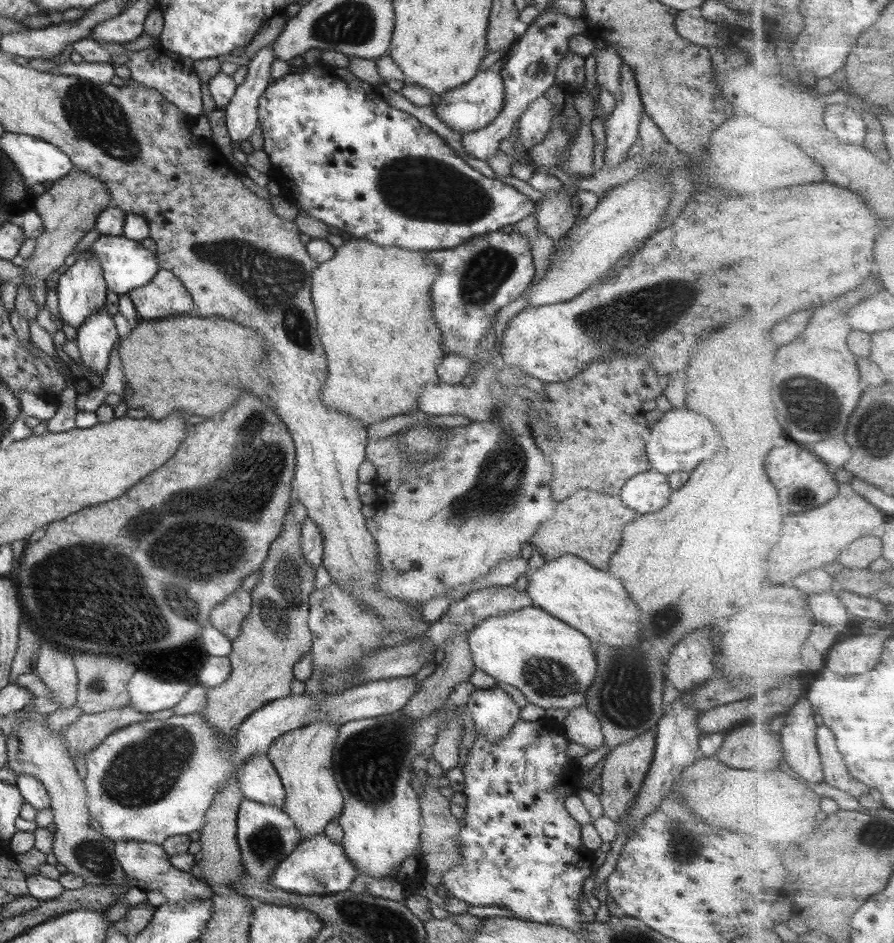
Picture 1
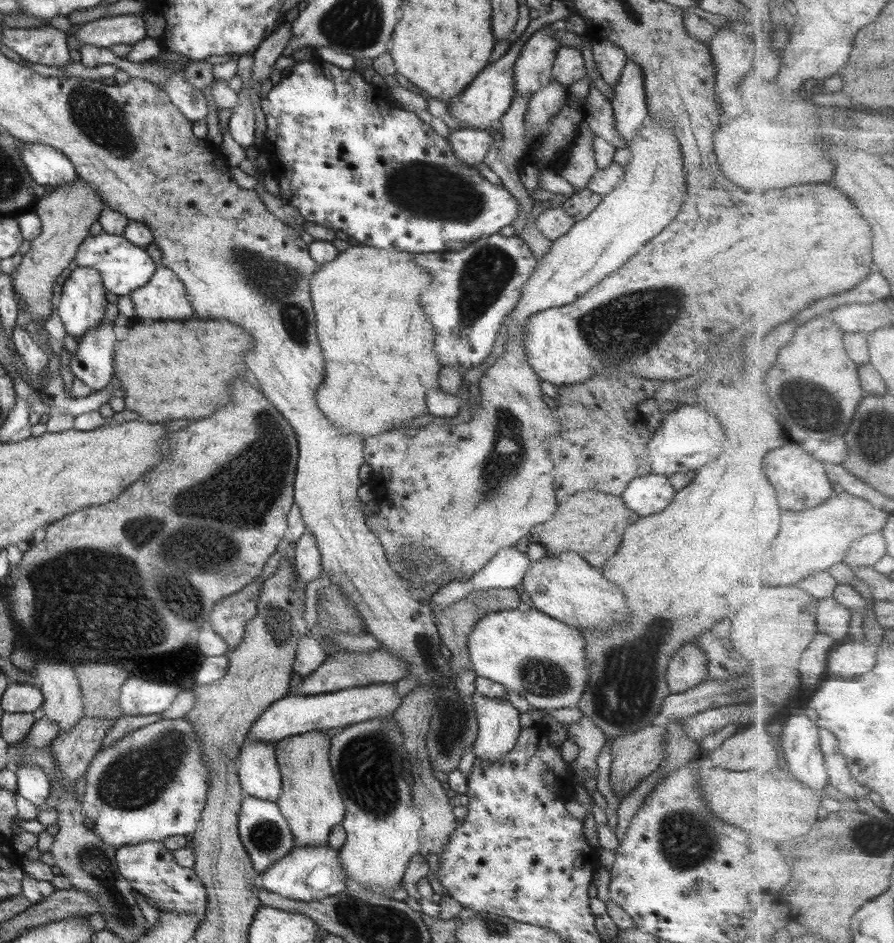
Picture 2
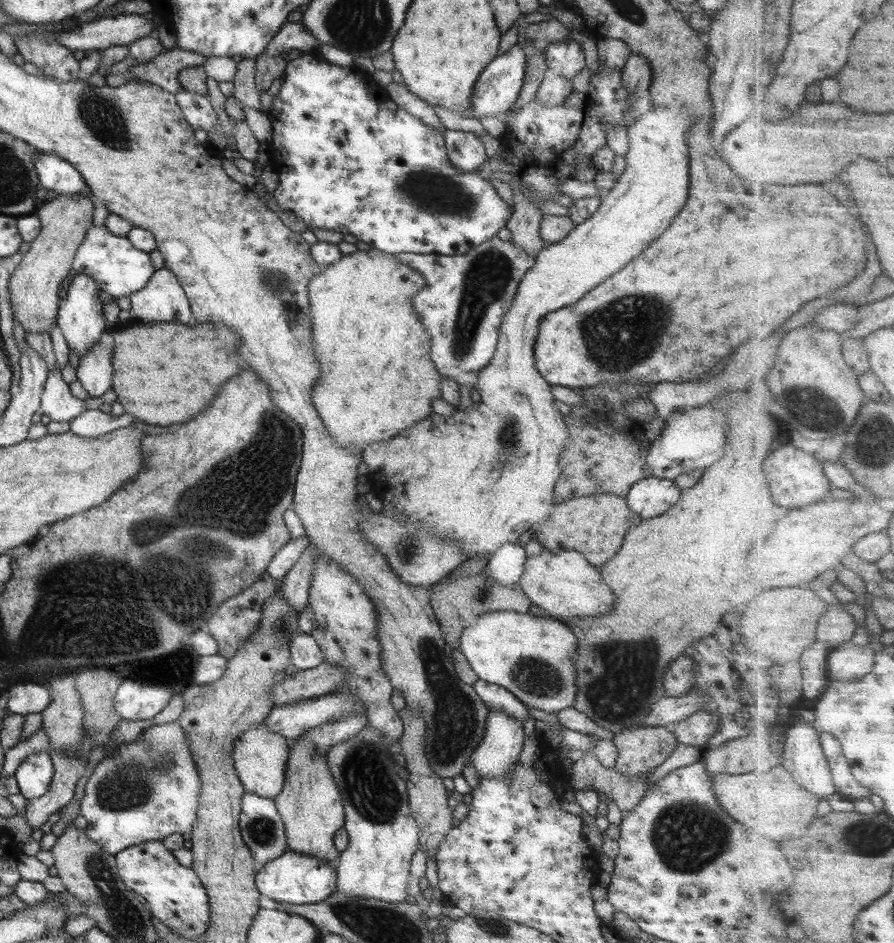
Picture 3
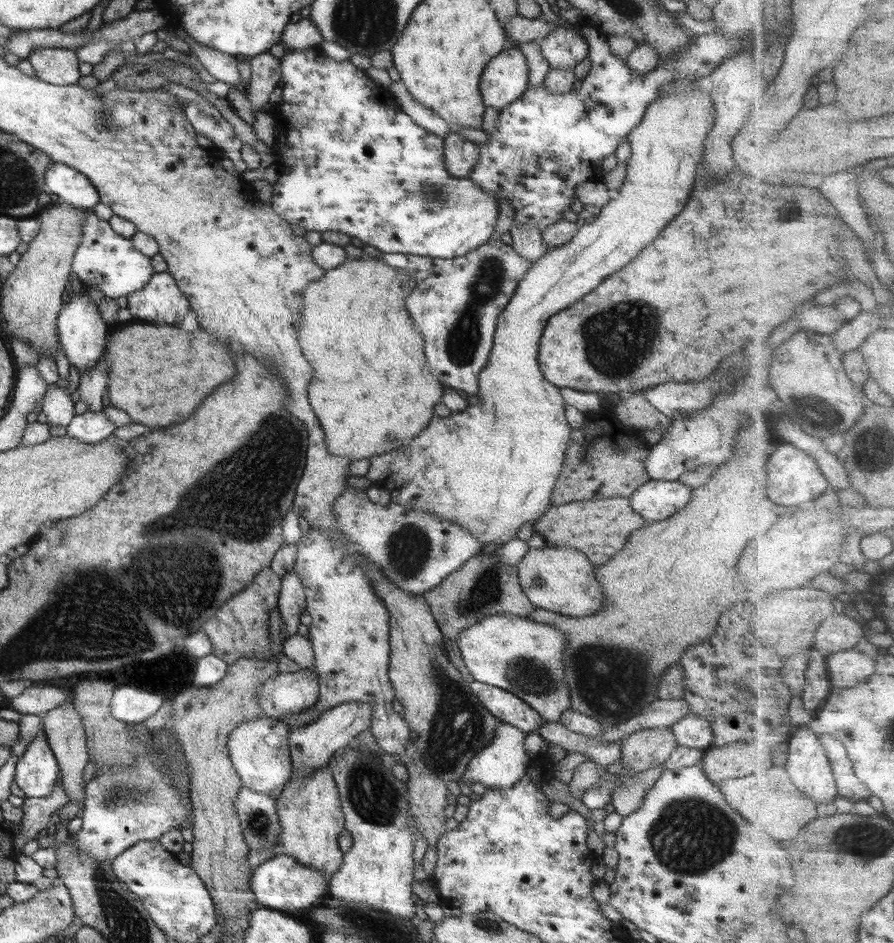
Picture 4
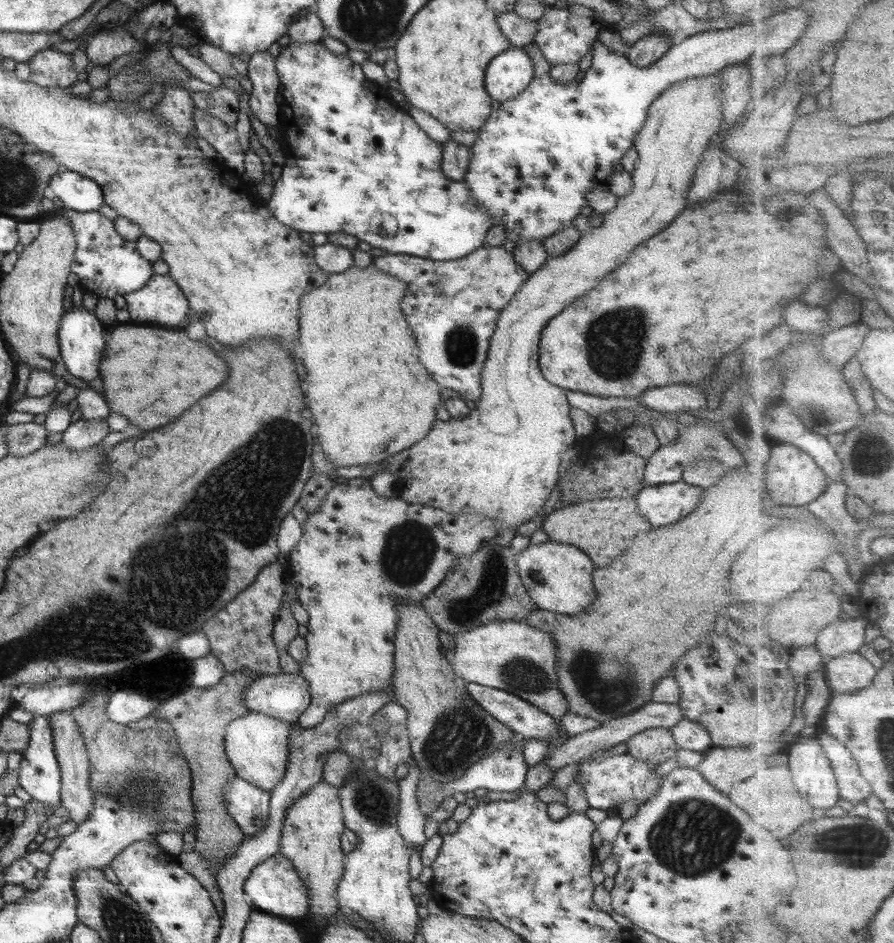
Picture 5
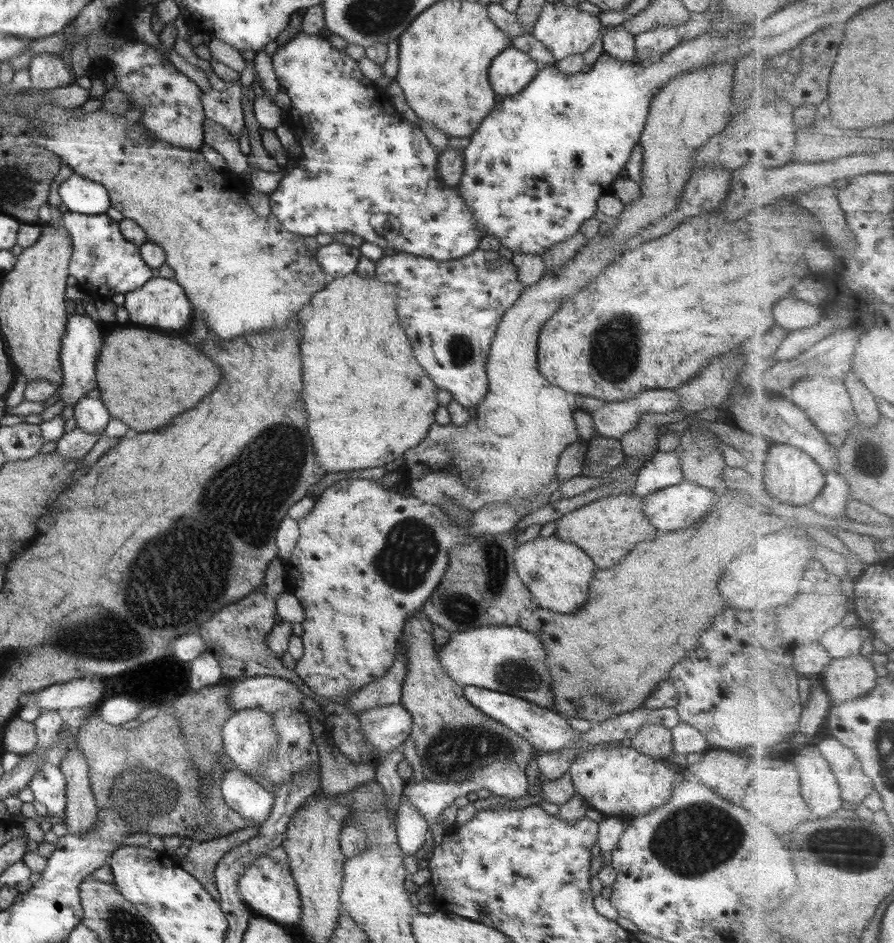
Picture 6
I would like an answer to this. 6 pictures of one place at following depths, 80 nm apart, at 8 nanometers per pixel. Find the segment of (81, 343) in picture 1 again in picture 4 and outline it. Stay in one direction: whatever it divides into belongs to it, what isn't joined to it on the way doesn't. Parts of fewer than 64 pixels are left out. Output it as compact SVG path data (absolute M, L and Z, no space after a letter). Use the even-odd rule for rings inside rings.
M104 360L97 362L91 369L80 372L79 390L81 400L88 405L88 411L102 411L102 396L108 388L108 370Z

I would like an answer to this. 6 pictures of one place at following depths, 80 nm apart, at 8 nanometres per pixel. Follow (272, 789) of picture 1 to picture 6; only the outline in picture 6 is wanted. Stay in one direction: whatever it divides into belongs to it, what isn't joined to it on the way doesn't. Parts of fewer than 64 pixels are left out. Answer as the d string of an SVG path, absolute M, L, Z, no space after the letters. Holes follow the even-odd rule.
M242 710L230 716L222 727L224 752L230 756L236 768L245 775L261 782L261 764L275 752L278 744L277 734L273 731L273 716L262 710Z

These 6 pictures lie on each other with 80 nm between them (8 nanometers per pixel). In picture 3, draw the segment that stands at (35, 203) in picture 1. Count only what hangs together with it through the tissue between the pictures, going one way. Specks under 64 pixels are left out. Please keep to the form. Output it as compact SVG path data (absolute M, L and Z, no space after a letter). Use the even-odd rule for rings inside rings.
M59 194L55 199L40 201L34 214L41 222L41 232L30 244L30 249L9 278L9 293L14 318L26 332L48 333L57 322L60 302L58 291L70 269L78 247L85 239L86 231L93 226L94 201L91 196L69 197Z

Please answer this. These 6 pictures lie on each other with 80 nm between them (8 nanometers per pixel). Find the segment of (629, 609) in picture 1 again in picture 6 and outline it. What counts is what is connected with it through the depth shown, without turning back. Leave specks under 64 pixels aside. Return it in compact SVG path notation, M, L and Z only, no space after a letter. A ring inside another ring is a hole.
M556 536L536 537L517 545L513 561L518 577L531 595L535 596L540 607L560 614L570 614L580 610L588 601L588 582L592 580L596 565L574 543L561 541Z

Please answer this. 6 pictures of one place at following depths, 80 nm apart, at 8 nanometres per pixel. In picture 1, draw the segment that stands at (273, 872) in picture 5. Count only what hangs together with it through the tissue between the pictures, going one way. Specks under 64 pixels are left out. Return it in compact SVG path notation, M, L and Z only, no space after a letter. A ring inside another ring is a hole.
M317 834L302 840L286 858L282 859L268 882L288 893L332 895L348 889L359 874L358 867L347 857L341 843L334 842L325 834Z

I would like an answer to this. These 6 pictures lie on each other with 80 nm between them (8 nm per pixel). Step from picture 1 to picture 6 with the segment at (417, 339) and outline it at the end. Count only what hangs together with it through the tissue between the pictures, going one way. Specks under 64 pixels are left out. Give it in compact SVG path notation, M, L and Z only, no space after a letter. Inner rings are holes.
M356 272L343 277L330 278L324 290L319 290L310 299L312 315L308 320L304 320L302 332L300 332L300 354L302 354L302 380L304 380L304 408L308 412L308 432L312 438L312 444L316 448L316 458L320 468L326 474L336 472L351 472L367 468L386 466L399 457L402 457L406 450L415 448L426 439L426 435L435 423L435 412L440 403L436 399L437 386L428 376L428 373L420 366L415 357L410 339L406 331L402 328L397 313L397 286L382 282L378 277L363 277Z

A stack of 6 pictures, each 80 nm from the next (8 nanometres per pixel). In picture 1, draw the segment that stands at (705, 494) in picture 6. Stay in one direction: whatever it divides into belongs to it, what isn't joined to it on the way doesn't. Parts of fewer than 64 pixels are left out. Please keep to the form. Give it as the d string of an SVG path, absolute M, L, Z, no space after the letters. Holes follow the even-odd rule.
M651 470L628 479L620 498L639 515L653 514L669 503L672 492L667 476Z

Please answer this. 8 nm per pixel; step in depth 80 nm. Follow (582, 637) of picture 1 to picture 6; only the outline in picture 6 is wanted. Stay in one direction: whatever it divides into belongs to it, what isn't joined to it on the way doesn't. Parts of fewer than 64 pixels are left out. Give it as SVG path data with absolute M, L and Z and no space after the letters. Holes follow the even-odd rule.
M488 625L472 627L462 632L452 631L450 640L437 652L438 660L459 685L511 694L551 711L555 698L551 689L546 651L541 638L518 625Z

